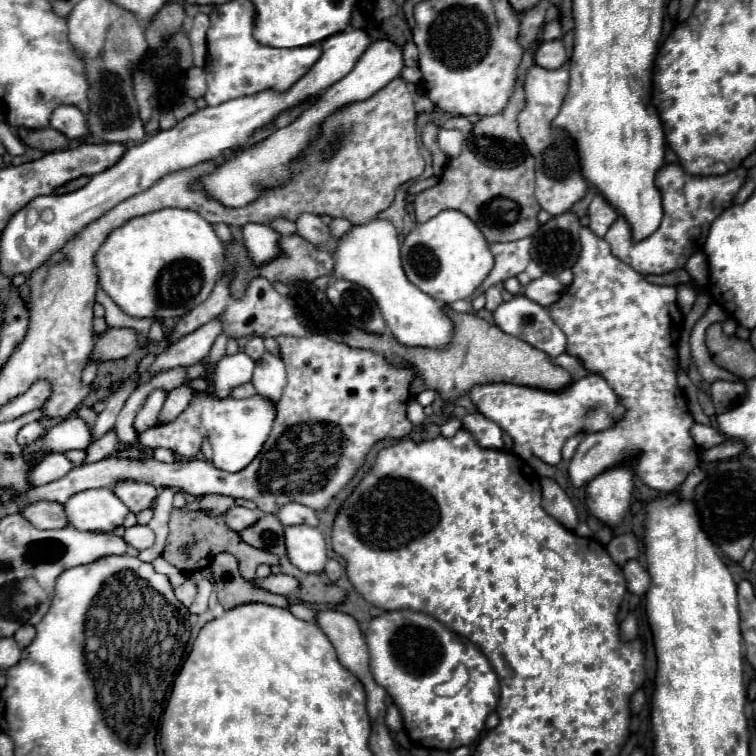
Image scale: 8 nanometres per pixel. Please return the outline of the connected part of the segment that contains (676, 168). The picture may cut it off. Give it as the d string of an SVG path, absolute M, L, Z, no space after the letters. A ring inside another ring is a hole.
M664 165L656 173L656 185L662 191L662 205L664 205L664 219L662 225L640 243L632 243L630 229L622 217L608 229L606 241L612 249L612 255L630 265L634 271L642 275L662 275L684 267L686 261L702 249L708 229L712 221L732 205L732 199L740 191L746 181L746 169L738 167L726 175L710 175L710 177L694 177L684 173L680 165Z

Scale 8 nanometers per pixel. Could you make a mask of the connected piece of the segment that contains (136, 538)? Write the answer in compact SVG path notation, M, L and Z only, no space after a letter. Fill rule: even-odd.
M134 525L134 527L126 529L124 541L128 541L128 545L132 545L136 549L148 549L154 545L154 533L146 525Z

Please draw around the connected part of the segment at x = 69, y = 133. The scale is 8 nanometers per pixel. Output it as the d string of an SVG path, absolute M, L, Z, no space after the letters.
M58 105L50 115L50 125L68 139L86 137L86 119L76 105Z

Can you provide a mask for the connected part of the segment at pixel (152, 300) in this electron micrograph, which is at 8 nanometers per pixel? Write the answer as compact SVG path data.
M172 207L134 217L132 221L114 229L104 241L104 245L96 251L94 265L98 269L98 285L104 289L104 293L108 293L108 297L126 315L136 319L184 317L190 309L208 299L216 281L226 271L224 245L214 235L212 225L190 209L172 209Z

